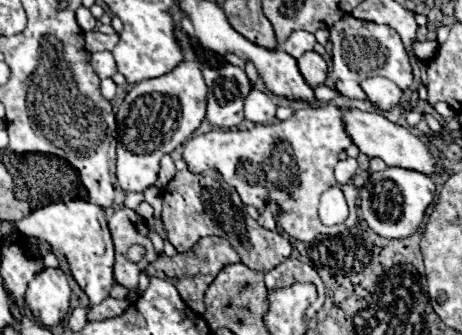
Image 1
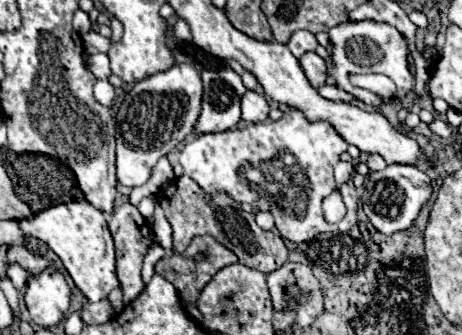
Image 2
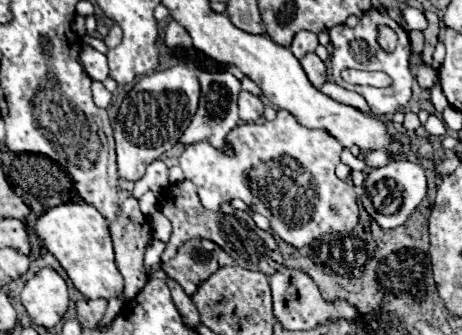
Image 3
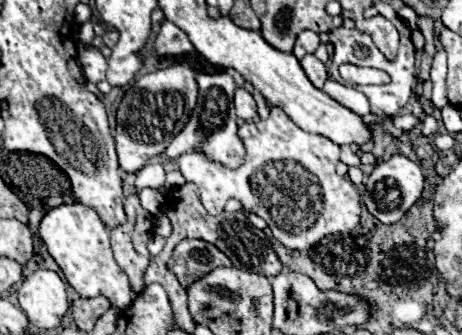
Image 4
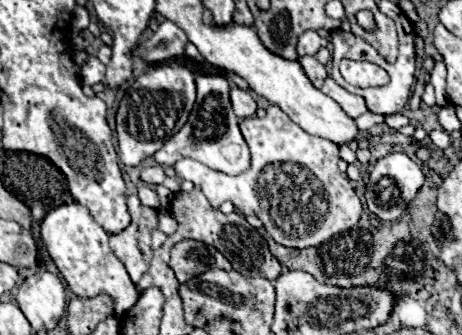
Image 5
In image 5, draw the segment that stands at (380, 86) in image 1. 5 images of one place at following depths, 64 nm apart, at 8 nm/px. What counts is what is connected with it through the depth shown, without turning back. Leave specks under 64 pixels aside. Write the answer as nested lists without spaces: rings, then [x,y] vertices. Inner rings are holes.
[[[344,59],[340,62],[339,70],[348,84],[360,88],[384,86],[390,80],[384,68],[368,61]]]

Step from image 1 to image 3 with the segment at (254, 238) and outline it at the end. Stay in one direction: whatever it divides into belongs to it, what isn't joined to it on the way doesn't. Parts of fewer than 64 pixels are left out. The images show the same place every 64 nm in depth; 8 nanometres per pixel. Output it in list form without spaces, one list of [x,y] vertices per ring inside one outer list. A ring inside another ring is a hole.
[[[184,180],[182,184],[170,186],[168,192],[164,194],[164,204],[162,204],[162,212],[164,216],[172,222],[172,236],[166,242],[166,250],[162,254],[162,262],[170,260],[178,246],[184,244],[190,238],[206,238],[212,240],[214,244],[218,244],[230,258],[234,258],[234,262],[240,268],[246,270],[258,270],[266,276],[272,276],[274,272],[278,272],[282,268],[282,254],[278,250],[278,244],[274,240],[272,234],[260,230],[254,220],[250,218],[248,212],[240,212],[234,210],[230,204],[224,204],[220,212],[208,212],[202,204],[200,198],[196,194],[196,186],[190,180]]]

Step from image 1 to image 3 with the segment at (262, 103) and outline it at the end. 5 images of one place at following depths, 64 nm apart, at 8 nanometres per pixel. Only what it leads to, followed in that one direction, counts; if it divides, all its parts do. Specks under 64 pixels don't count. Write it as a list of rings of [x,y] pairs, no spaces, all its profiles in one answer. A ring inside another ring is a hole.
[[[242,90],[240,96],[238,96],[238,112],[240,112],[240,118],[246,120],[246,122],[258,122],[262,118],[262,110],[264,110],[264,104],[260,98],[256,98],[254,94]]]

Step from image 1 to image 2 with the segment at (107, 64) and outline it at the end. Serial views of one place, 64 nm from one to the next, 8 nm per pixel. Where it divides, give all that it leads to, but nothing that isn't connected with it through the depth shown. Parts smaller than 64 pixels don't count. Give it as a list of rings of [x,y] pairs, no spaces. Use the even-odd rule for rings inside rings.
[[[90,54],[86,56],[86,66],[88,70],[98,78],[98,80],[108,80],[110,72],[110,60],[106,54]]]

